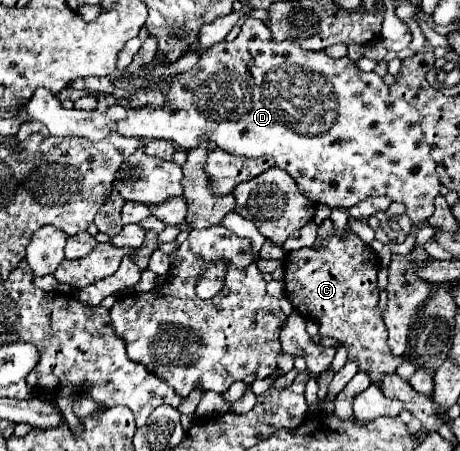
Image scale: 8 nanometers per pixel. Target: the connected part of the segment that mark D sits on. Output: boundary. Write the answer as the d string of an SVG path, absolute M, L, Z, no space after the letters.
M246 19L234 41L212 45L200 55L200 61L190 71L176 75L166 89L166 101L162 105L146 105L138 109L112 105L104 113L64 109L56 95L50 95L50 91L40 87L16 117L32 117L34 121L44 123L50 135L56 137L84 137L100 141L116 131L144 141L174 141L186 151L208 141L216 143L230 155L266 155L272 157L280 169L290 173L298 183L298 189L314 203L324 203L332 209L348 209L366 197L386 195L390 201L406 207L414 225L424 223L432 215L434 197L440 193L436 163L430 157L428 143L424 141L418 109L394 99L380 75L360 71L348 57L332 59L324 51L306 51L294 41L274 41L270 29L260 19Z

